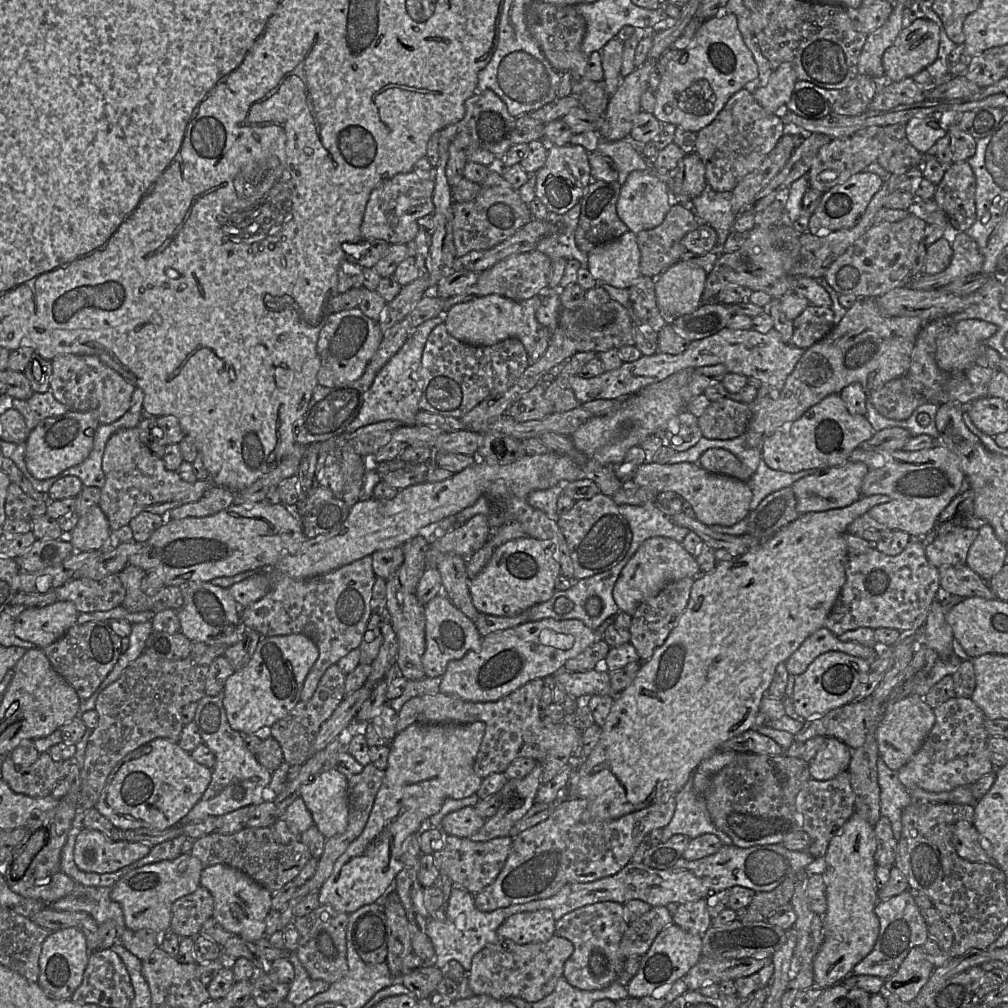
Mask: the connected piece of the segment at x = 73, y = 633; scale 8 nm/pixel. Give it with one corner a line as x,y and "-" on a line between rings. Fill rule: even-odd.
90,621
74,624
60,639
43,648
55,671
77,692
81,701
88,699
99,688
121,656
121,640
110,626
110,621

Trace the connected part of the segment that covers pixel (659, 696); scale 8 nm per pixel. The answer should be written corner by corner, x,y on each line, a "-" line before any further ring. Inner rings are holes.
883,494
861,496
852,504
842,508
801,514
796,520
764,540
754,550
738,556
733,561
719,561
711,572
700,574
695,578
687,607
678,623
663,645
655,650
648,661
642,663
632,682
621,693
614,694
614,703
602,727
599,742
591,753
584,757
584,762
576,769
577,771
574,768
571,773
567,786
567,798
584,798
588,803
587,809
581,817
582,822
614,820
630,812
666,801
672,796
675,797
675,794
687,783
702,760
717,751
727,740
756,727
761,719
760,703
771,684
776,667
779,663
785,662
808,636
824,626
825,620
846,581
845,565
849,553
843,535
847,532
847,526
875,505
889,501
889,496

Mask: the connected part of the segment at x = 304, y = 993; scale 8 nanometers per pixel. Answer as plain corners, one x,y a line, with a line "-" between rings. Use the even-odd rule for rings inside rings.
297,952
289,953
289,961
294,967
295,977
290,985
289,993
286,997
288,1002
299,1007
315,995
329,989
330,984
328,982
314,980
309,976
298,958

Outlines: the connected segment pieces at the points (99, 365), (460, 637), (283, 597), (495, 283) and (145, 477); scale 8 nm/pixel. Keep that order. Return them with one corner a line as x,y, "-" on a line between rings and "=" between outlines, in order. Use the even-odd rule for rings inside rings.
66,354
52,361
50,391
68,411
91,413
100,424
111,424
129,411
136,387
93,355
=
444,593
433,598
425,606
424,613
425,652
422,663
427,677
442,677
450,661
461,659
471,650
480,649
482,636
479,634
475,623
457,609
=
371,556
356,560
332,572
309,579
293,579
274,569
259,570
267,572
270,586
267,593
258,601
240,609
240,620
246,629
257,631
262,637
303,634
317,646
319,655
310,669
300,695
301,701
308,701
314,694
325,671
346,656
358,649
372,614
372,589
376,576
372,568
=
537,250
511,255
481,272
476,284
467,288
462,294
447,298
444,312
447,313
450,308
457,304
473,301
489,294
497,294
517,302
528,300
537,295
541,297
547,289
550,289
549,281
552,266
553,260
=
138,428
116,431
107,441
102,470
105,485
101,489
99,506
106,515
111,531
126,526
141,512
164,515
168,510
198,501
212,486
210,480
183,481
178,473
166,469
162,458
152,454
139,437

